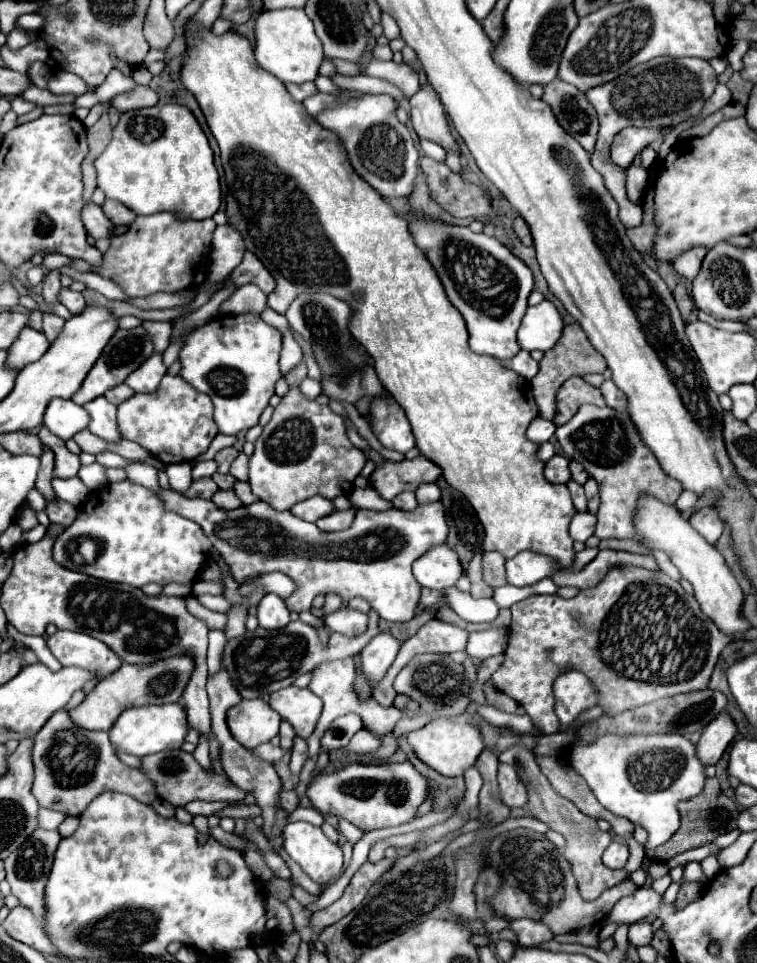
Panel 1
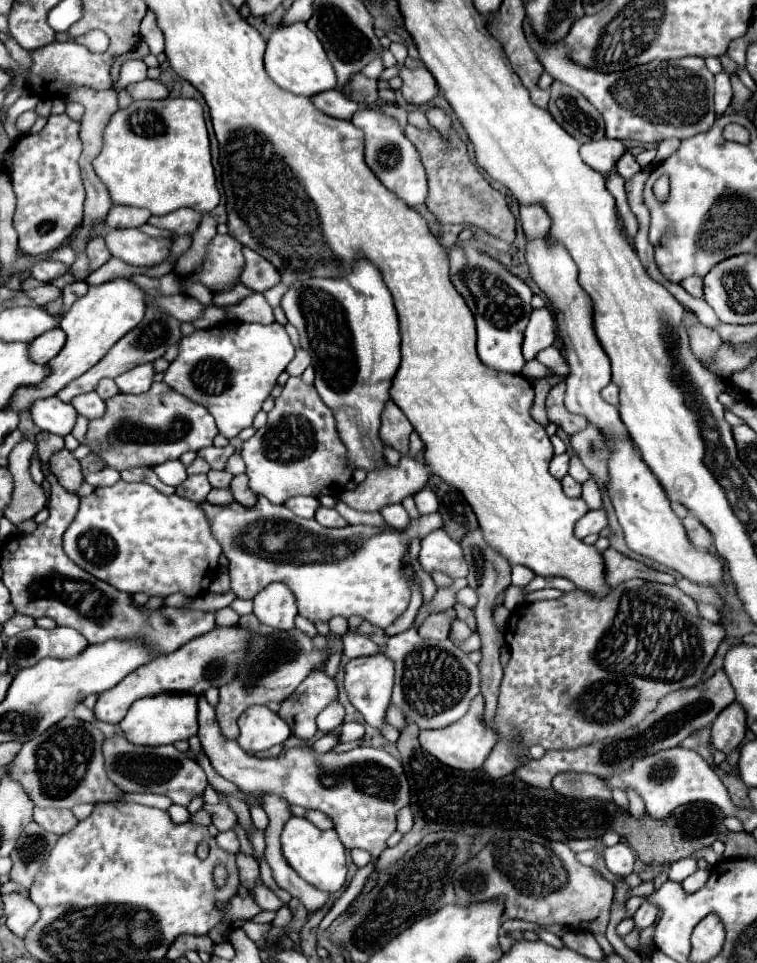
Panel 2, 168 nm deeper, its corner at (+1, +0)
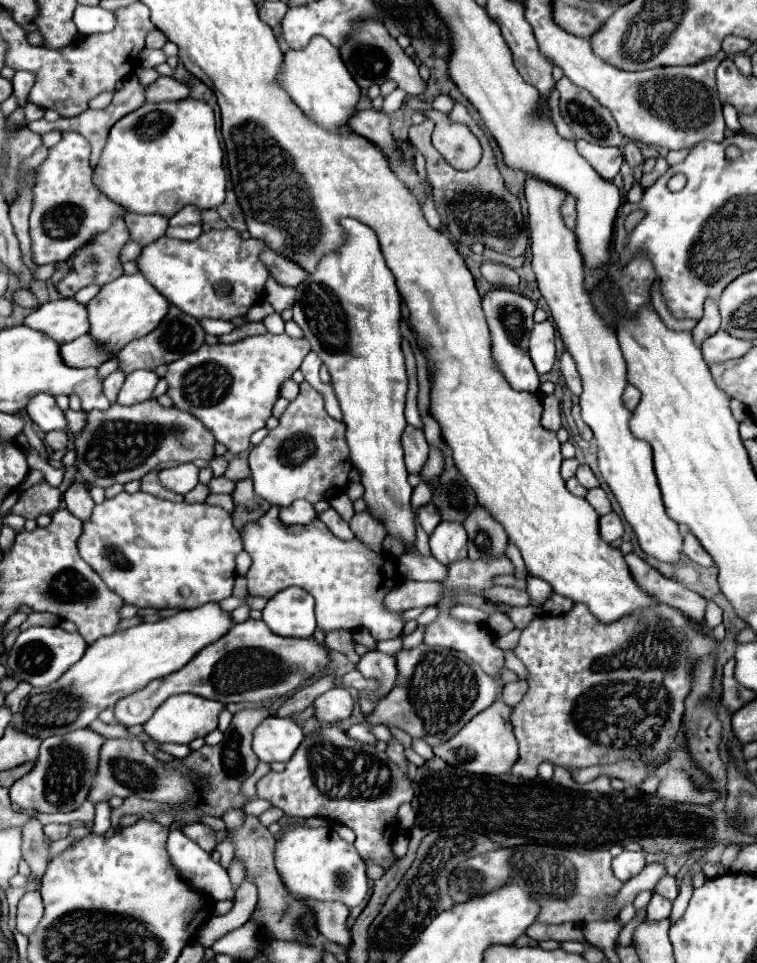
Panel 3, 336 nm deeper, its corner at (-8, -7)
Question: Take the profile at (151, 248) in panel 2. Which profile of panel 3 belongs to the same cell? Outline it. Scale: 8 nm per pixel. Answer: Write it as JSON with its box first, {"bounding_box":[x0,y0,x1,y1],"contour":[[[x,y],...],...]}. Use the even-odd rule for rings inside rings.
{"bounding_box":[136,228,268,320],"contour":[[[224,228],[204,232],[190,242],[164,236],[150,246],[144,246],[136,262],[148,282],[186,314],[192,314],[196,320],[232,320],[246,316],[250,306],[262,298],[264,282],[268,278],[268,270],[260,262],[260,252],[264,248],[266,242],[256,238],[244,240],[234,228]]]}

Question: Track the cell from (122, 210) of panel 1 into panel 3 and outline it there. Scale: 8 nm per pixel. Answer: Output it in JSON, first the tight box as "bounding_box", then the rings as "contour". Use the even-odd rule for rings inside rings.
{"bounding_box":[126,214,168,246],"contour":[[[126,214],[126,226],[130,230],[130,236],[134,242],[148,246],[150,242],[162,238],[168,228],[168,218],[160,214],[142,216],[142,214]]]}

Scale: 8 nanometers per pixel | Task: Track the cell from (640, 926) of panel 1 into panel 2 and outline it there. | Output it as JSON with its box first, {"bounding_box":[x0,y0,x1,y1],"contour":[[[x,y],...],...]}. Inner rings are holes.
{"bounding_box":[633,903,657,931],"contour":[[[643,903],[643,905],[637,909],[637,913],[633,915],[635,927],[637,927],[639,931],[647,929],[649,925],[653,925],[653,923],[655,923],[655,919],[657,919],[657,909],[655,909],[655,907],[651,907],[649,903]]]}

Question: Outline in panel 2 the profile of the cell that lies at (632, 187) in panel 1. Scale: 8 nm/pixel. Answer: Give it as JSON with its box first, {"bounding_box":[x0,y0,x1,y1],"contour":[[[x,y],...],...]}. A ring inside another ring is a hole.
{"bounding_box":[617,153,641,179],"contour":[[[625,153],[619,161],[617,161],[617,173],[623,177],[623,179],[631,179],[635,173],[639,173],[641,167],[637,165],[635,157],[631,153]]]}

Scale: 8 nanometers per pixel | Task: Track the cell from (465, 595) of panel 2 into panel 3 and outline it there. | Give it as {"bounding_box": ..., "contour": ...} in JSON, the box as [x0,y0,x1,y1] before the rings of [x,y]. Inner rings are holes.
{"bounding_box":[510,606,540,630],"contour":[[[524,606],[524,608],[510,608],[510,620],[518,630],[524,630],[536,616],[540,616],[540,608]]]}

